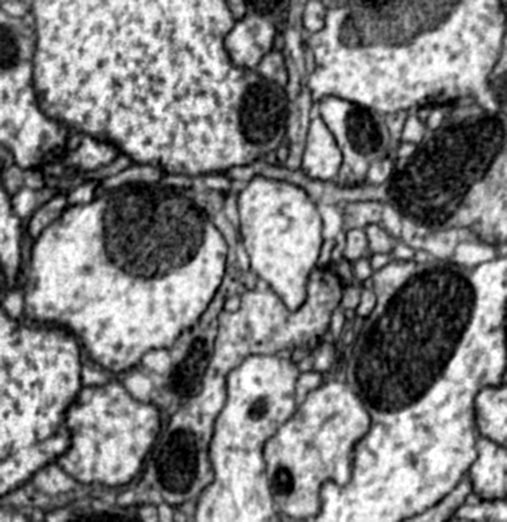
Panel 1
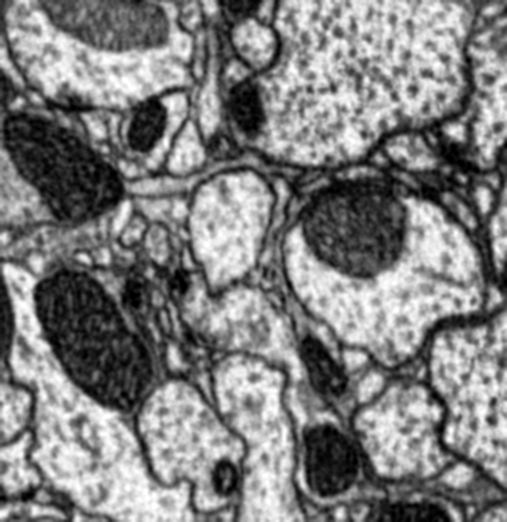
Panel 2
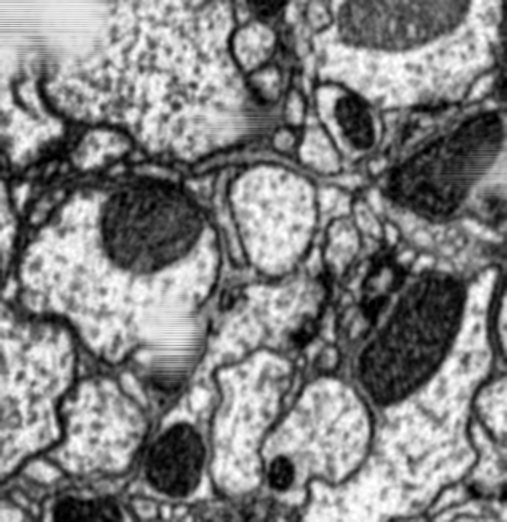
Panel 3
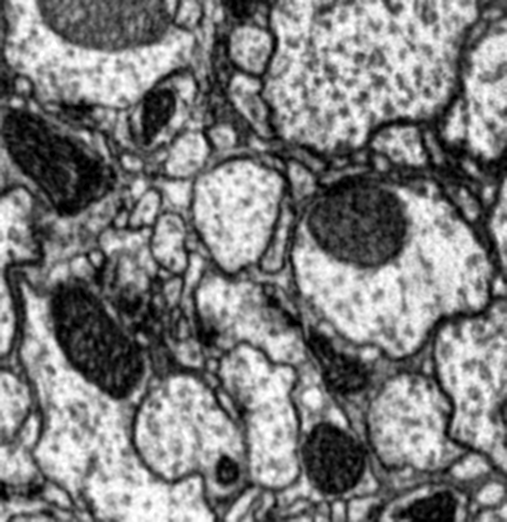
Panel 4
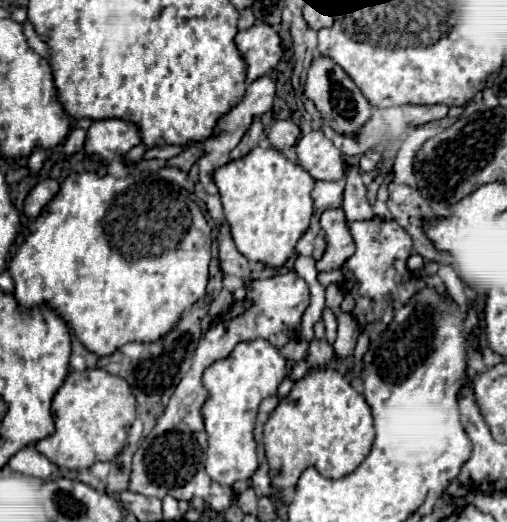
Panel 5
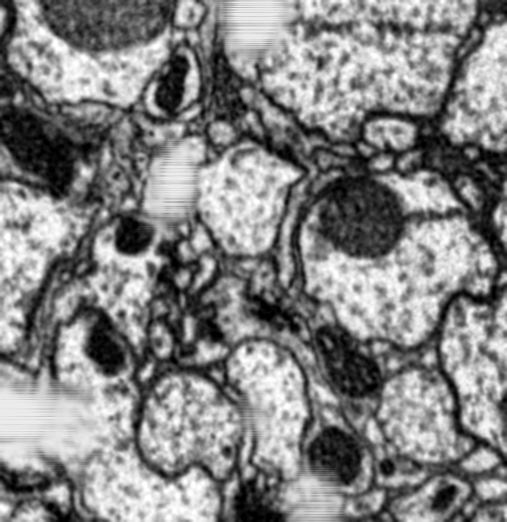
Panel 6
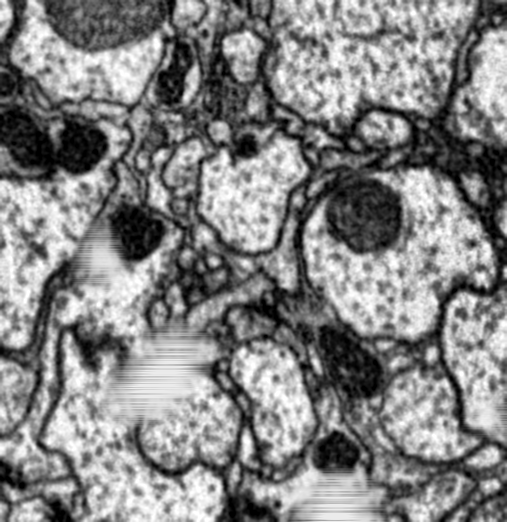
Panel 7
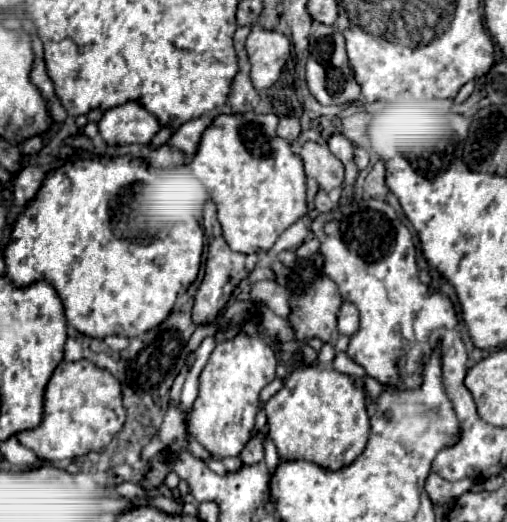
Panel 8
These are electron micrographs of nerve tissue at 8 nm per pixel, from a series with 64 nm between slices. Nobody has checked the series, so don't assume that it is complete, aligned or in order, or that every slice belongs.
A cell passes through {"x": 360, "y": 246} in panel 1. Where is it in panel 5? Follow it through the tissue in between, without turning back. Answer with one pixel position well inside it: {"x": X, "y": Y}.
{"x": 339, "y": 245}

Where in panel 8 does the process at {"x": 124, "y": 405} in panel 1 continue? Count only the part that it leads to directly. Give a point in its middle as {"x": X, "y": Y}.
{"x": 83, "y": 407}

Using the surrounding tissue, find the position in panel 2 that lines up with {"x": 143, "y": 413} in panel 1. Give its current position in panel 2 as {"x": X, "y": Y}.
{"x": 363, "y": 413}

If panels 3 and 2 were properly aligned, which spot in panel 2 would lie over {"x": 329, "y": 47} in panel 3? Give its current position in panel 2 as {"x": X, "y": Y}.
{"x": 177, "y": 47}

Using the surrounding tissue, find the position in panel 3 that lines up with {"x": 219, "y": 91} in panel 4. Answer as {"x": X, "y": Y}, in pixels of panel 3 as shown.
{"x": 287, "y": 91}

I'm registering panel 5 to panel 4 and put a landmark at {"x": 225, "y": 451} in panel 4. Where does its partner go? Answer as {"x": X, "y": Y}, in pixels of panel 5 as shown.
{"x": 281, "y": 451}

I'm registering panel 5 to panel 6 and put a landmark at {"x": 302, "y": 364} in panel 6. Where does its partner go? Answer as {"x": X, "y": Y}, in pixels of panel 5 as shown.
{"x": 204, "y": 364}

